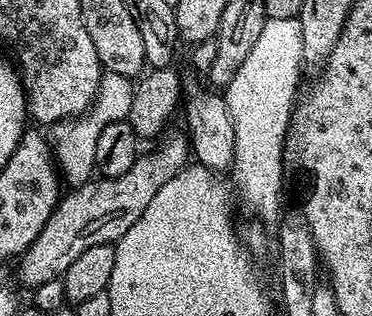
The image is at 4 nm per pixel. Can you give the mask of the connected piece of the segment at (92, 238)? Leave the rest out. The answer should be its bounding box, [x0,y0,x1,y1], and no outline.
[18,133,192,289]

